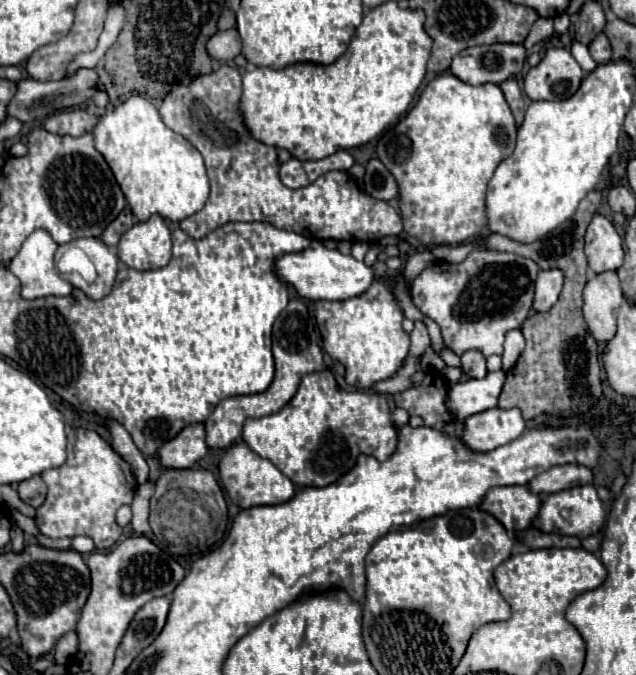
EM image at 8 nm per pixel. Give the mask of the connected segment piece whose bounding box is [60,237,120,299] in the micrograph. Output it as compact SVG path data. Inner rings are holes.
M98 237L74 239L66 245L62 245L60 253L68 251L70 247L82 249L92 259L92 263L96 265L96 271L98 271L98 277L96 277L94 283L86 283L84 279L72 279L72 285L82 289L90 299L106 297L112 291L114 279L116 279L116 273L118 273L118 263L120 263L118 253L114 249L110 249L108 245L104 245Z

